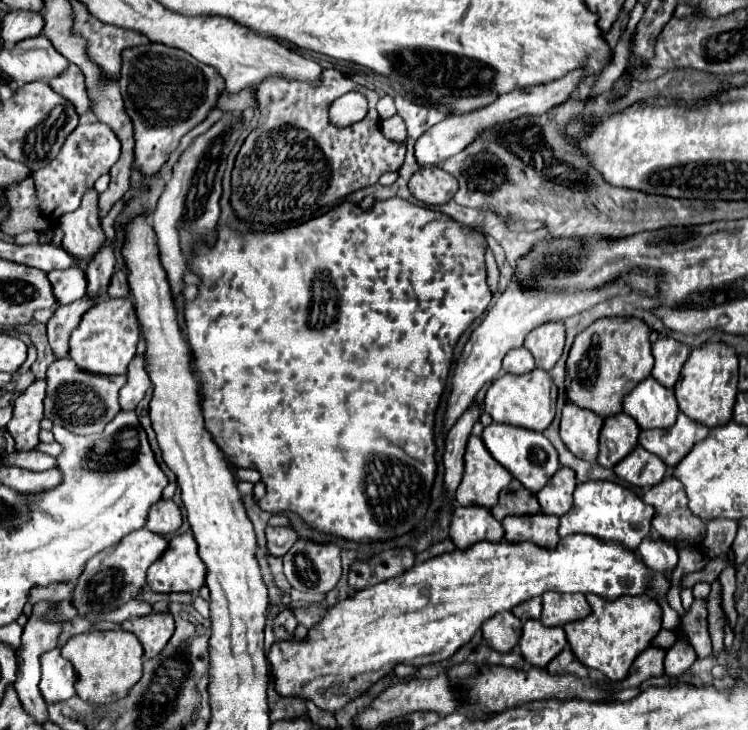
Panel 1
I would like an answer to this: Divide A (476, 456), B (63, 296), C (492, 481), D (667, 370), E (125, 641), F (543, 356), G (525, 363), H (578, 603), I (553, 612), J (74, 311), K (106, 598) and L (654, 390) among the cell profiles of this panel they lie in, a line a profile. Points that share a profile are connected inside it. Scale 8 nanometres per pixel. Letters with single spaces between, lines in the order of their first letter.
A C
B
D
E
F
G
H I
J
K
L

